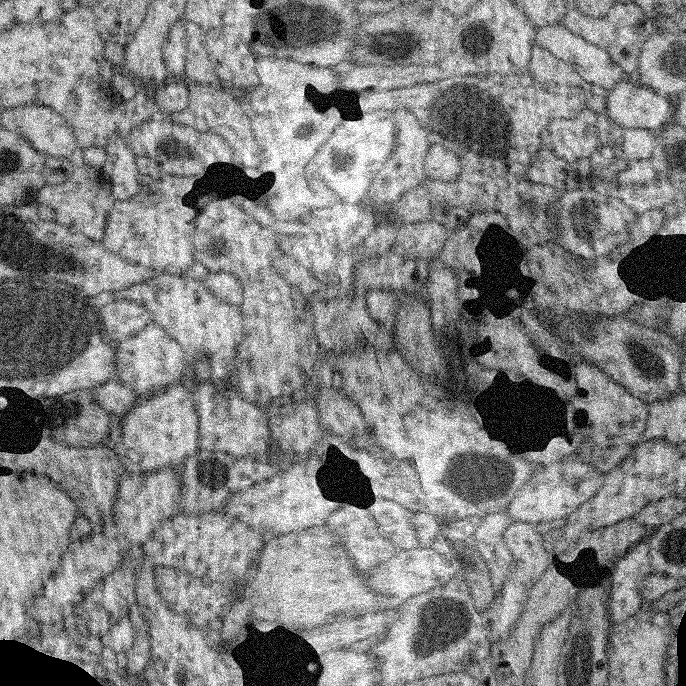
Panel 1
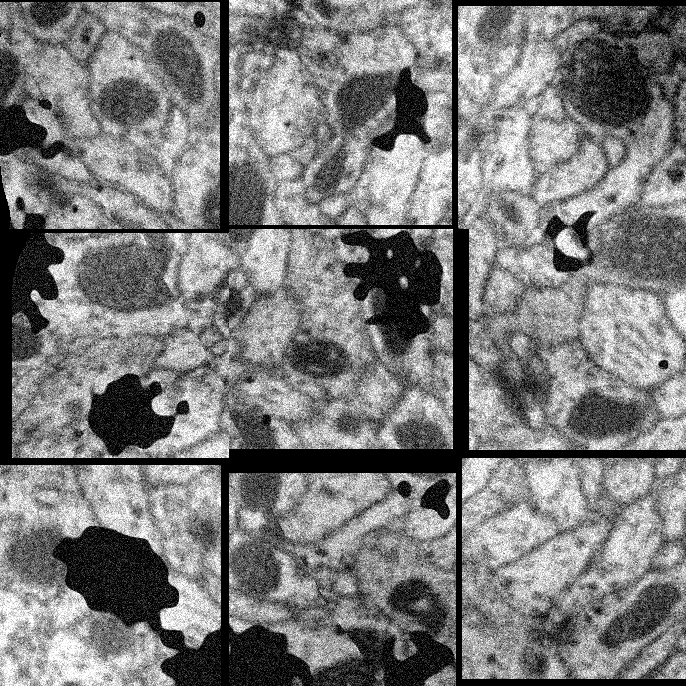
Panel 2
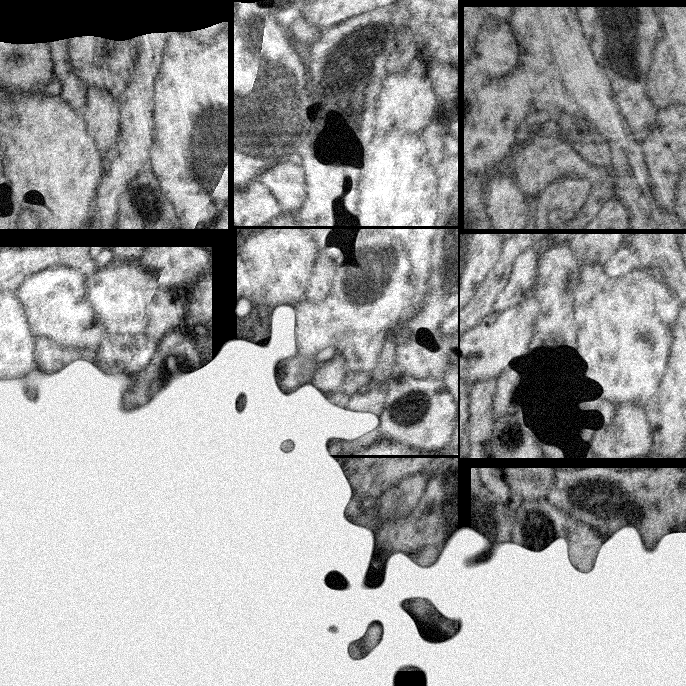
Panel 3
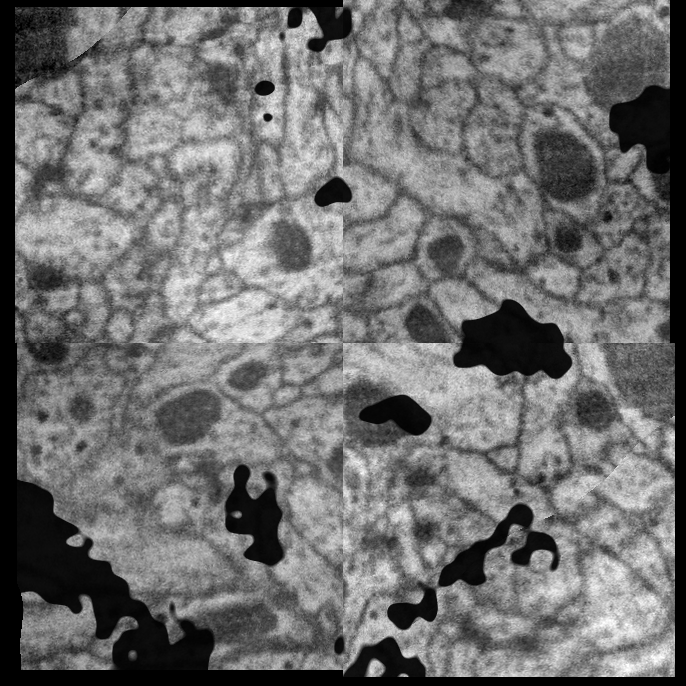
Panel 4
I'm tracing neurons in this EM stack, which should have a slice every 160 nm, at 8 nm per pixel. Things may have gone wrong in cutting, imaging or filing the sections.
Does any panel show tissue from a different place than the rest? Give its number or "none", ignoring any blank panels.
none

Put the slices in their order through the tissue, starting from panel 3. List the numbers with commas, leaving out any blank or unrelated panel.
3, 1, 4, 2

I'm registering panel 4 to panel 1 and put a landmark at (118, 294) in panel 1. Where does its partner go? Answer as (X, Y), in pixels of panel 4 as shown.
(93, 80)

